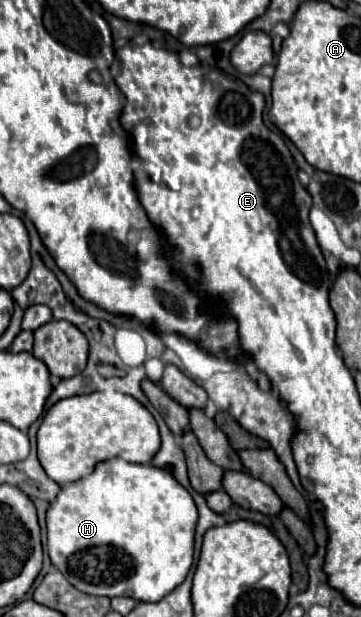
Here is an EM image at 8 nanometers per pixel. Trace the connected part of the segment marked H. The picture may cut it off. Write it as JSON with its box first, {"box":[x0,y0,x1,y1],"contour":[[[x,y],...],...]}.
{"box":[46,459,198,601],"contour":[[[110,459],[104,463],[98,463],[96,469],[76,481],[76,483],[68,483],[60,489],[56,501],[48,507],[48,517],[46,517],[46,525],[48,525],[48,555],[52,565],[68,579],[70,585],[74,585],[78,591],[88,593],[88,595],[104,595],[104,597],[132,597],[134,601],[160,601],[162,597],[166,597],[172,589],[176,589],[188,575],[192,563],[194,563],[194,531],[196,531],[196,521],[198,521],[198,511],[194,505],[192,495],[178,485],[178,481],[166,473],[164,469],[158,469],[154,465],[138,465],[138,463],[128,463],[124,459]]]}

